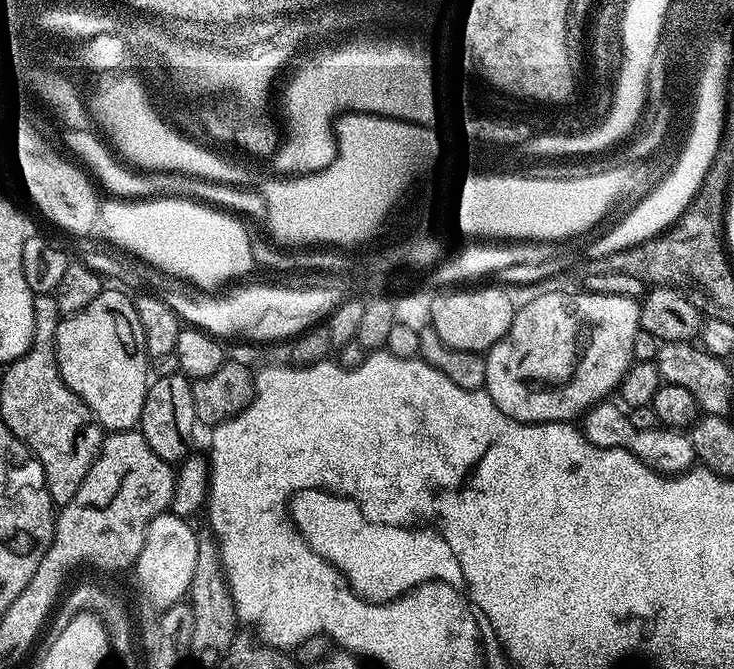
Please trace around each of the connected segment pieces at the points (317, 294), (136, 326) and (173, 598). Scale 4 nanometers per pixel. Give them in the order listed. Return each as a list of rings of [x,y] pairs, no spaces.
[[[108,251],[110,252],[104,256],[104,268],[102,267],[105,277],[113,276],[117,280],[113,281],[125,289],[136,288],[135,290],[151,292],[152,295],[162,298],[162,302],[166,302],[166,306],[170,306],[170,310],[174,310],[174,314],[178,314],[185,325],[200,328],[212,336],[227,338],[231,332],[241,332],[248,340],[286,339],[287,341],[319,325],[338,304],[338,299],[328,286],[275,288],[272,284],[256,284],[253,288],[242,289],[235,304],[228,296],[209,294],[203,290],[187,292],[183,288],[185,286],[183,283],[177,282],[156,266],[147,264],[142,258],[128,251]]]
[[[105,287],[86,310],[63,317],[56,331],[56,361],[66,386],[78,394],[101,428],[127,432],[139,425],[150,383],[150,357],[144,345],[142,322],[138,322],[127,291]]]
[[[171,512],[154,518],[147,530],[146,542],[142,553],[134,565],[136,580],[141,590],[150,597],[159,609],[165,609],[181,603],[186,597],[193,582],[195,563],[198,560],[197,531],[185,517]]]

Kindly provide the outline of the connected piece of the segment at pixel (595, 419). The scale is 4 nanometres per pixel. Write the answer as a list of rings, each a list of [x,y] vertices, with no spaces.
[[[612,403],[595,404],[593,408],[589,408],[584,413],[582,433],[589,443],[598,448],[625,448],[639,457],[644,464],[649,464],[652,468],[665,474],[679,474],[687,472],[689,468],[693,467],[696,455],[687,434],[663,426],[654,430],[634,430],[634,426],[630,426],[628,412],[619,403]]]

